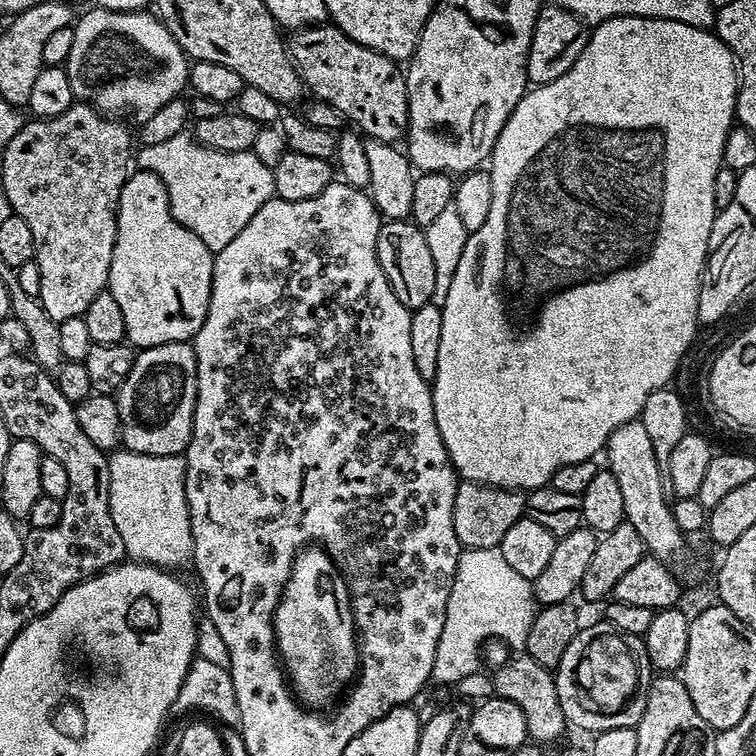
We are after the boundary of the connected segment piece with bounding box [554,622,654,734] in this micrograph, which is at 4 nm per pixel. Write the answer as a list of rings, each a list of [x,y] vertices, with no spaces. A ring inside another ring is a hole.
[[[599,622],[600,624],[592,624],[581,627],[580,632],[574,638],[574,642],[570,642],[570,646],[566,646],[566,654],[562,654],[562,662],[558,662],[558,666],[554,669],[554,675],[557,686],[558,701],[561,702],[562,714],[565,715],[567,723],[573,728],[581,728],[587,734],[595,734],[597,732],[605,732],[606,730],[622,730],[623,728],[635,728],[637,722],[642,718],[642,714],[646,710],[646,698],[648,691],[654,679],[654,669],[650,662],[650,654],[646,654],[646,646],[644,645],[643,636],[635,636],[634,634],[626,634],[622,630],[613,628],[607,622]],[[600,640],[616,640],[622,648],[622,652],[630,658],[632,666],[634,666],[634,686],[630,690],[628,700],[624,700],[620,706],[616,708],[608,708],[608,720],[604,718],[604,706],[594,698],[594,694],[590,690],[578,690],[578,688],[588,688],[586,682],[582,682],[582,666],[586,662],[586,658],[590,656],[590,650],[596,642]]]

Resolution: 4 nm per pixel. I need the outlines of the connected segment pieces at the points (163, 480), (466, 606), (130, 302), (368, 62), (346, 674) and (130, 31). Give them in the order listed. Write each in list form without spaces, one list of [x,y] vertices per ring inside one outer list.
[[[116,450],[108,456],[110,466],[110,514],[114,518],[114,526],[118,526],[118,534],[122,534],[124,551],[133,561],[141,564],[152,564],[156,568],[165,570],[179,569],[179,564],[189,559],[192,555],[192,531],[190,530],[190,514],[186,502],[186,462],[183,455],[159,456],[158,454],[138,454],[127,450]]]
[[[499,548],[461,551],[454,586],[450,586],[450,598],[446,602],[442,638],[438,638],[438,650],[434,654],[432,680],[456,686],[467,675],[481,671],[481,649],[488,640],[504,640],[512,650],[523,649],[537,611],[532,581],[513,570]]]
[[[133,171],[122,186],[118,202],[116,241],[106,289],[122,309],[127,343],[143,350],[191,341],[206,322],[213,259],[206,242],[174,218],[162,178],[153,172]]]
[[[331,22],[316,24],[313,28],[297,28],[287,37],[288,55],[296,63],[296,69],[304,87],[313,92],[315,99],[328,103],[344,116],[345,121],[352,120],[365,137],[380,139],[384,143],[395,145],[405,139],[408,131],[408,82],[401,65],[386,58],[350,38]]]
[[[323,547],[300,549],[276,613],[272,615],[272,629],[282,667],[301,704],[312,710],[327,709],[355,681],[360,668],[360,650],[348,582],[336,571],[336,565]]]
[[[93,6],[81,20],[79,17],[75,21],[74,46],[70,50],[66,71],[70,90],[79,103],[89,104],[109,118],[133,116],[136,122],[143,122],[154,118],[161,106],[166,106],[166,102],[177,99],[183,93],[180,91],[188,84],[190,57],[178,46],[159,15],[149,12],[119,12]]]

